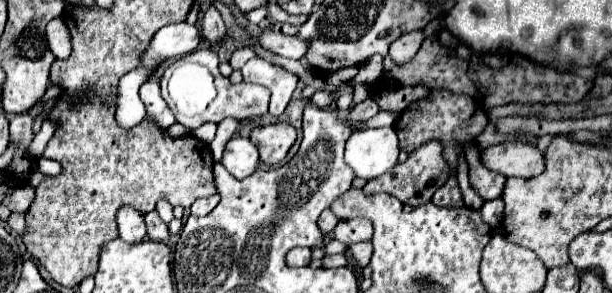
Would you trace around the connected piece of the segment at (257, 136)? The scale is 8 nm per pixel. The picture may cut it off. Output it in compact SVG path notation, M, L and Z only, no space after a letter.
M289 123L263 125L251 131L251 141L257 145L261 161L265 165L277 165L279 161L283 161L289 149L293 147L295 139L297 131Z

